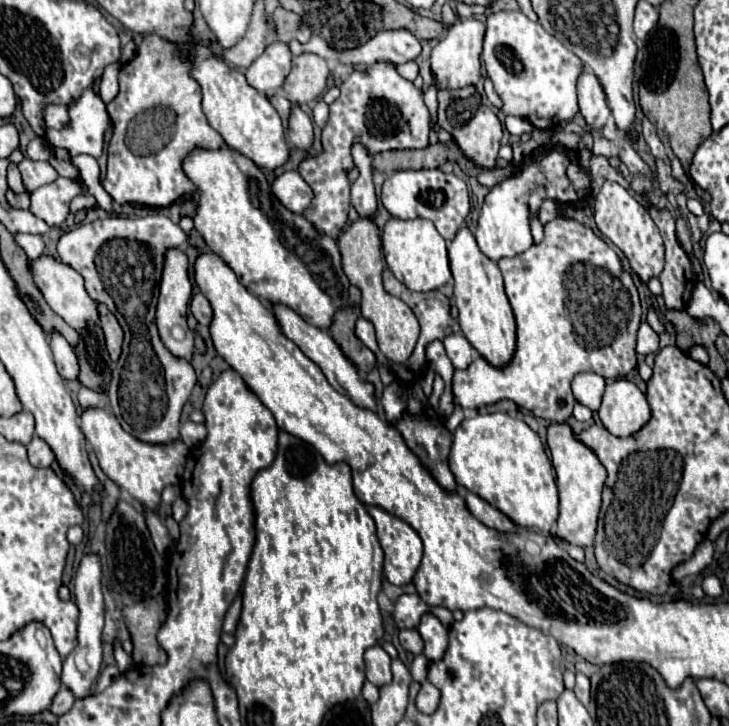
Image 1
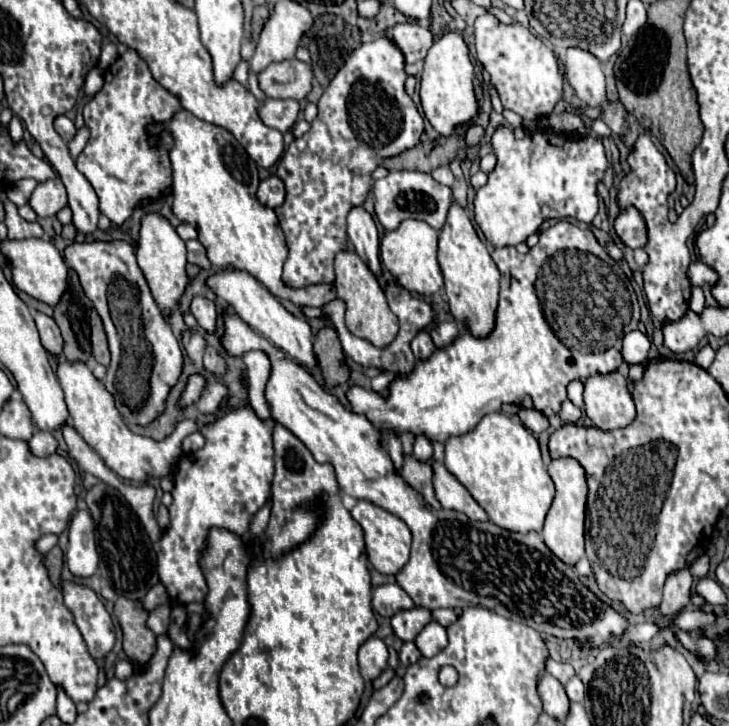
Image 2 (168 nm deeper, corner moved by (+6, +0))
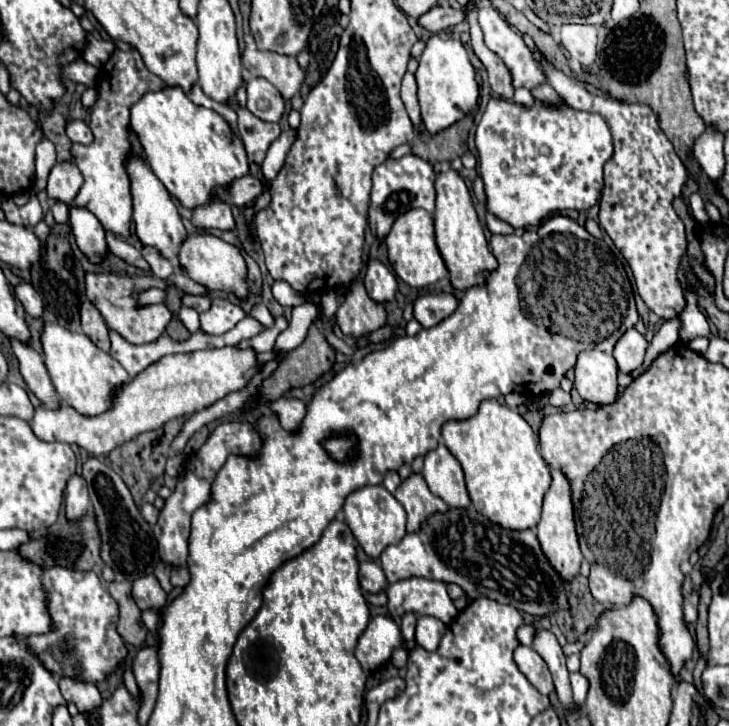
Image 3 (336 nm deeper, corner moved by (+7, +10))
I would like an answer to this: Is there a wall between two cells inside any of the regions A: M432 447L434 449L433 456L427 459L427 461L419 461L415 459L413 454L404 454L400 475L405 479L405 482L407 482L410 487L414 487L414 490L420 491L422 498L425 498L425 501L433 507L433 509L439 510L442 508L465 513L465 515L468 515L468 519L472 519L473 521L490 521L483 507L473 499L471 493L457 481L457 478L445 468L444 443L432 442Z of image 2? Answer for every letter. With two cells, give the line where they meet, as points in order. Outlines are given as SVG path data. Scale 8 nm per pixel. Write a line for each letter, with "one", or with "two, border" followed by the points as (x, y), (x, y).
A: two, border (432, 458), (434, 495), (442, 507)

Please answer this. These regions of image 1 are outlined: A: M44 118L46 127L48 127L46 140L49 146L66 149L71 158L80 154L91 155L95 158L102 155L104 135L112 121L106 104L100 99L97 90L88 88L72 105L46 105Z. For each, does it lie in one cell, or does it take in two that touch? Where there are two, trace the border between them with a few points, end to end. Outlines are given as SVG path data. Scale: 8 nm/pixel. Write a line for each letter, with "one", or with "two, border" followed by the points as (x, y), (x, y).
A: two, border (68, 106), (69, 122), (62, 128), (48, 128)

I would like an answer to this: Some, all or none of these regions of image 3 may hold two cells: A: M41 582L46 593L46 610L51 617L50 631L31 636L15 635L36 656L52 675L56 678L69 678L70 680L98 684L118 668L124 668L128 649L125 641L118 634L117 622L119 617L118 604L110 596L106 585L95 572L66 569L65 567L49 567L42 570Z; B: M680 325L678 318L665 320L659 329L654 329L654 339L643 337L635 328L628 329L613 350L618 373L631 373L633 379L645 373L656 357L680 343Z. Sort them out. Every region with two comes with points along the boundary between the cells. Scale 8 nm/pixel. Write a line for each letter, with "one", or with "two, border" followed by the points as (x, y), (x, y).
A: one
B: two, border (648, 339), (640, 367), (636, 368), (632, 373)

